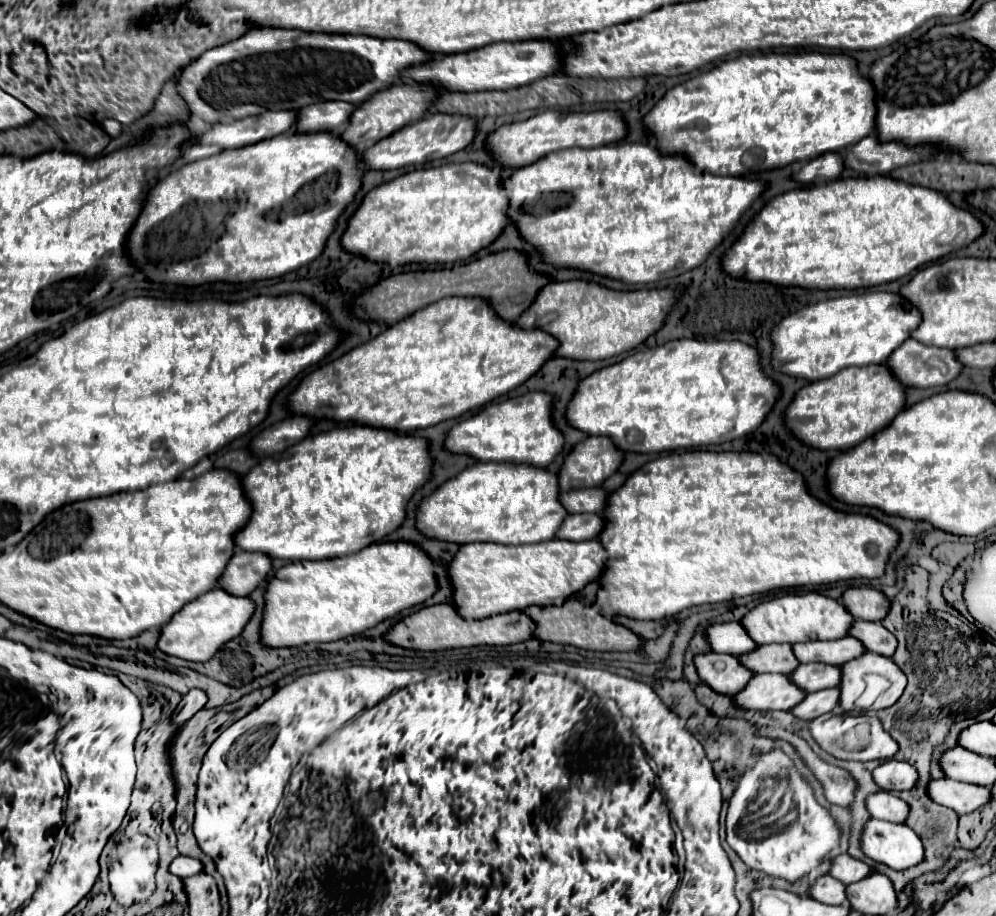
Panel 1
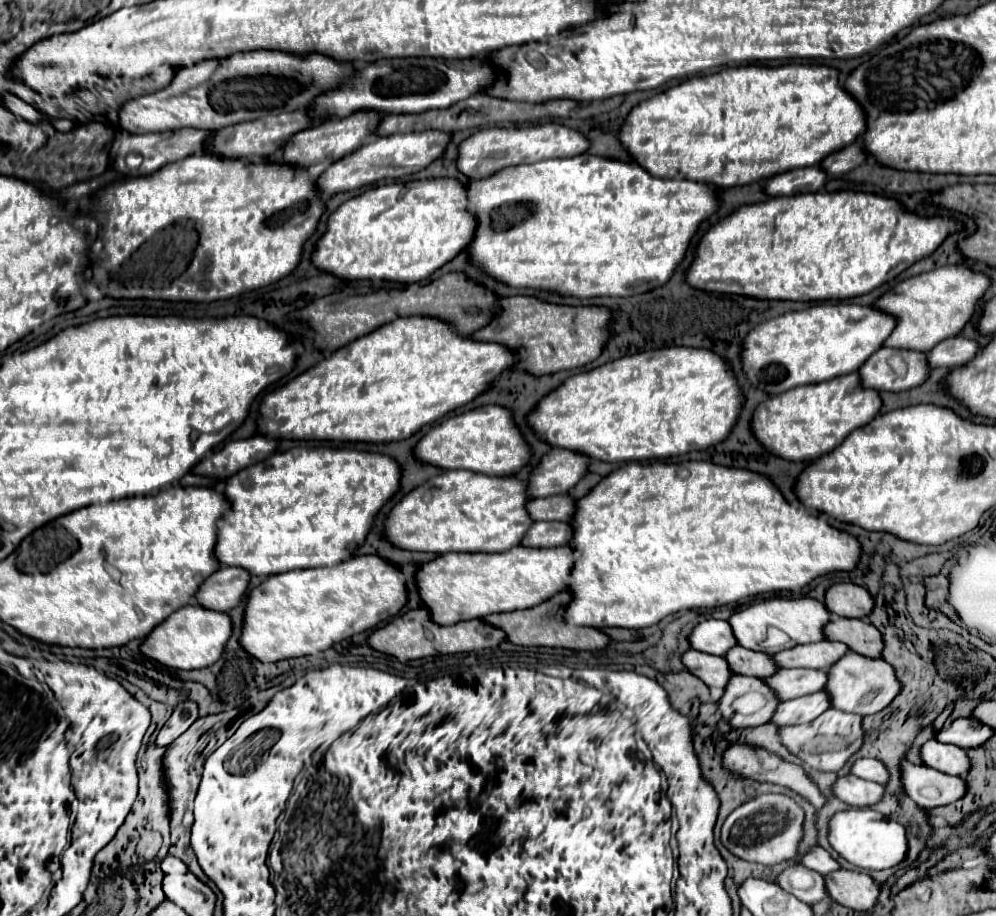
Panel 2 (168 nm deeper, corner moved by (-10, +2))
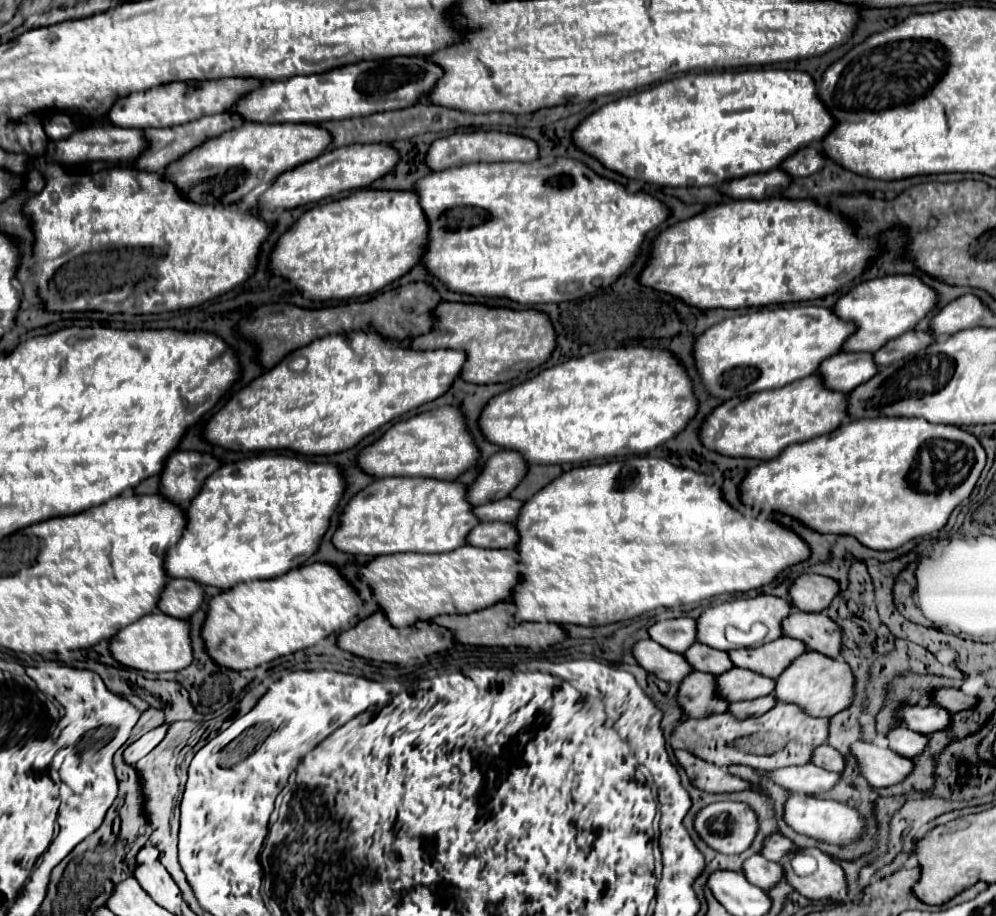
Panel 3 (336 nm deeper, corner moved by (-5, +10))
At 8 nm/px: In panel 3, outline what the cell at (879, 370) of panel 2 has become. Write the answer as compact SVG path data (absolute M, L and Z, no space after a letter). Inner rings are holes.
M839 352L827 358L819 372L831 390L851 392L877 374L877 362L871 352Z

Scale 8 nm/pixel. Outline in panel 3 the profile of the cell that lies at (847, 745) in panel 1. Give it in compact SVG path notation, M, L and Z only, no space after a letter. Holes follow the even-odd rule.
M777 704L771 712L745 720L733 714L721 714L703 720L689 718L675 728L671 736L671 746L673 750L685 748L701 756L703 760L715 762L719 766L749 764L763 770L777 770L809 764L811 754L829 740L829 722L829 718L815 718L811 714L803 714L799 706Z

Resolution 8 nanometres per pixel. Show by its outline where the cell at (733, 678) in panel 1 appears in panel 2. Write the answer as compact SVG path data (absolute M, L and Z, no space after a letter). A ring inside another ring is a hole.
M688 650L680 656L684 668L700 678L710 690L724 690L730 670L726 666L726 660L722 656L708 656L708 654L700 654L696 650Z

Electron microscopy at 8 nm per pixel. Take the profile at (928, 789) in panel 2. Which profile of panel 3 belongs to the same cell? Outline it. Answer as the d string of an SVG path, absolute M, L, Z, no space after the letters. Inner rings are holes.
M857 742L851 746L851 752L859 758L861 774L875 788L889 788L905 778L909 778L911 770L915 770L911 758L903 758L899 754L889 754L889 748L879 748L871 742Z

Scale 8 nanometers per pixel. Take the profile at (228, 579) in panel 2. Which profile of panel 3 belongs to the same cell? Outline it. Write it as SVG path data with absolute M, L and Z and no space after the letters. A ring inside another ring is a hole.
M169 580L165 590L161 592L159 610L175 616L175 618L189 618L193 612L201 608L205 600L205 590L199 582L187 580Z

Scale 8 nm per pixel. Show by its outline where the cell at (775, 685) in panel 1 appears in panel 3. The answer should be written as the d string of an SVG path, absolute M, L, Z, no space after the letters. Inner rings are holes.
M693 672L679 686L679 706L691 718L709 718L711 714L725 714L729 702L717 694L715 674Z

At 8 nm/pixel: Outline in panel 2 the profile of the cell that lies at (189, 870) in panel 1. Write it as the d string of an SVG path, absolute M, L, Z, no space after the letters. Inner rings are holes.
M166 856L166 858L160 860L160 870L164 870L164 874L166 872L170 872L170 874L174 874L174 872L188 872L184 868L184 864L178 858L172 858L172 856Z

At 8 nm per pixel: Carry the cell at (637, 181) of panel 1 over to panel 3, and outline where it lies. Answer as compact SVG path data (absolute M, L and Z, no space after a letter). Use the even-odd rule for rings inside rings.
M539 158L535 162L493 162L493 164L467 164L467 166L457 166L457 168L447 168L441 172L433 172L425 178L421 178L415 184L417 194L421 196L421 206L425 210L425 216L431 224L431 234L429 234L429 248L427 254L423 256L427 270L441 278L451 290L455 292L467 292L473 296L491 296L491 298L509 298L519 304L545 304L545 302L567 302L581 298L585 294L591 294L599 288L615 284L627 270L633 268L633 264L639 258L641 246L645 236L659 228L669 216L671 208L659 200L657 196L645 192L643 188L631 192L625 184L613 182L609 178L599 176L593 172L587 164L575 158Z

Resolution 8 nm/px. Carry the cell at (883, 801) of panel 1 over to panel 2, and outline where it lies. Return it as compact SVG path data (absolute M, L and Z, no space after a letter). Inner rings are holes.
M840 776L832 786L832 794L850 806L862 808L862 806L870 806L882 798L882 786L876 782L862 780L862 778Z

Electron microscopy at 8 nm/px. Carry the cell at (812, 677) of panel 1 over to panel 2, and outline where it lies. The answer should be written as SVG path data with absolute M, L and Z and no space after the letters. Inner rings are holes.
M776 670L772 676L764 678L764 684L780 700L798 698L804 694L820 692L824 688L826 674L820 670Z

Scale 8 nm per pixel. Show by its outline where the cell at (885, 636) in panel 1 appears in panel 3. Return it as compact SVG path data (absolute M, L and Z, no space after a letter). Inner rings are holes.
M793 610L791 616L783 620L783 634L803 640L811 650L825 656L841 658L843 628L821 612Z

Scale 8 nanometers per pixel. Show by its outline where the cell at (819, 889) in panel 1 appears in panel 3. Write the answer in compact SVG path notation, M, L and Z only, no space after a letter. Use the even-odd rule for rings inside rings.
M761 854L745 860L743 874L747 876L747 880L751 884L755 884L763 890L771 890L773 886L783 882L783 866L775 864L775 862L767 862L767 858L763 858Z

